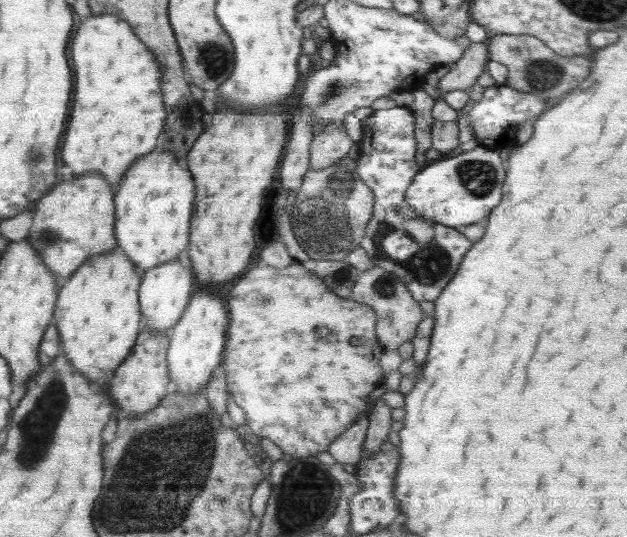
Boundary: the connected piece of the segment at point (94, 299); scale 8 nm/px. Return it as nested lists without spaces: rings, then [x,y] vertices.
[[[120,247],[90,258],[59,287],[54,304],[54,321],[64,347],[64,355],[84,379],[100,385],[99,379],[116,371],[130,355],[142,329],[139,289],[140,272]]]

